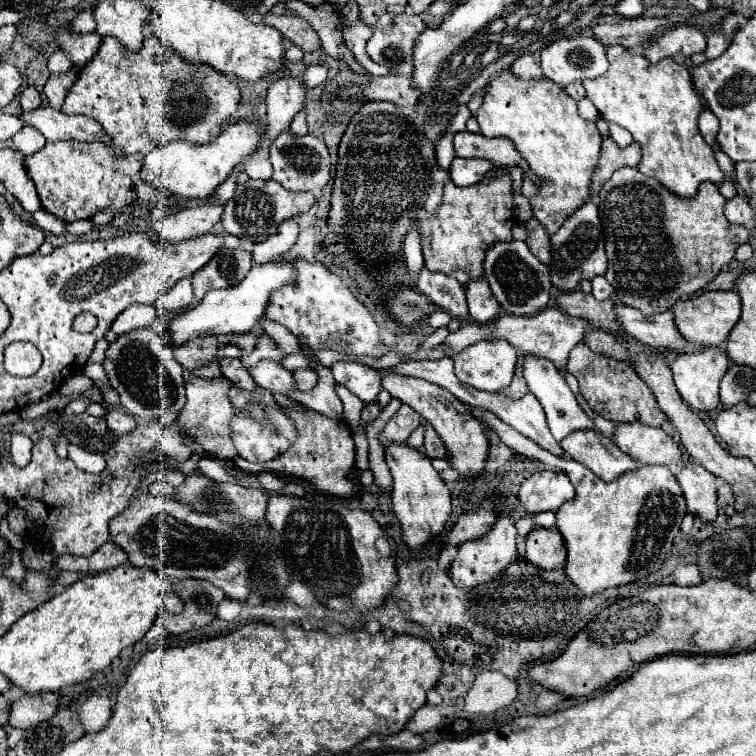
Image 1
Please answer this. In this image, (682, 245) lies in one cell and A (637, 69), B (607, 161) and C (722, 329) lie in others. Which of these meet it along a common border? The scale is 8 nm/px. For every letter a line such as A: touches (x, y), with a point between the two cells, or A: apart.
A: touches (672, 192)
B: touches (612, 174)
C: touches (679, 300)

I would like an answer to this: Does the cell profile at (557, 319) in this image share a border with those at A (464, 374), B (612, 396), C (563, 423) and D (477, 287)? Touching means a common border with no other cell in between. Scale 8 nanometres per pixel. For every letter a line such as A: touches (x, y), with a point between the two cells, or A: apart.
A: touches (488, 340)
B: touches (569, 371)
C: touches (545, 359)
D: touches (489, 322)

